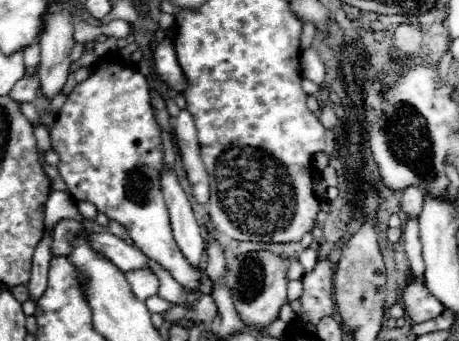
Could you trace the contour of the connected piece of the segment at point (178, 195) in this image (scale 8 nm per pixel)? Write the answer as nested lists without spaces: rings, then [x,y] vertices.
[[[165,164],[161,170],[161,188],[163,188],[165,204],[169,208],[175,240],[177,240],[181,252],[185,254],[185,258],[193,266],[197,266],[203,256],[203,250],[205,250],[205,240],[203,240],[199,224],[193,216],[191,204],[177,180],[177,174]]]

